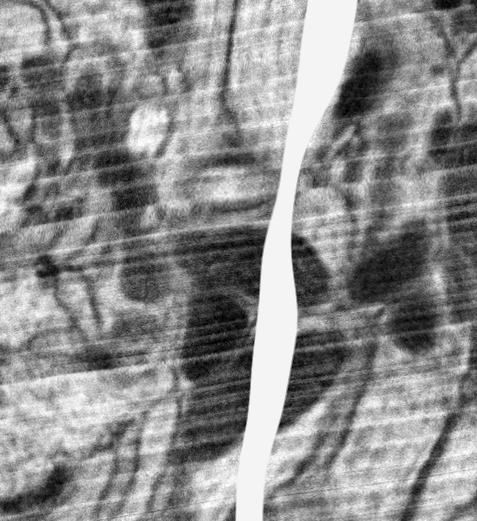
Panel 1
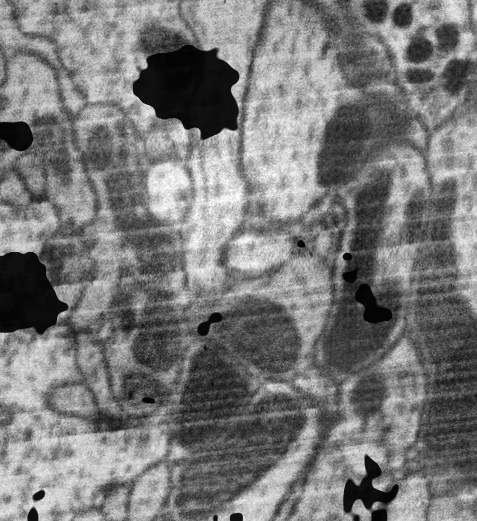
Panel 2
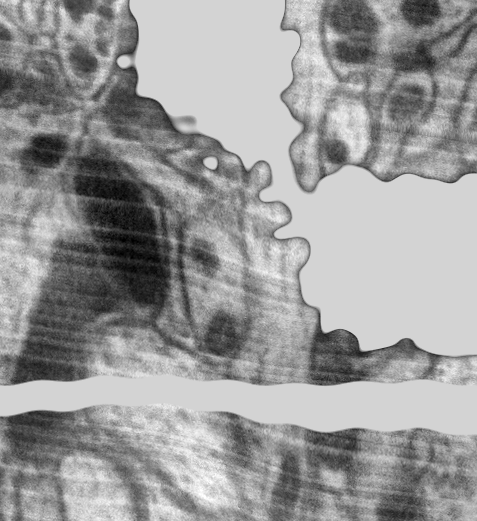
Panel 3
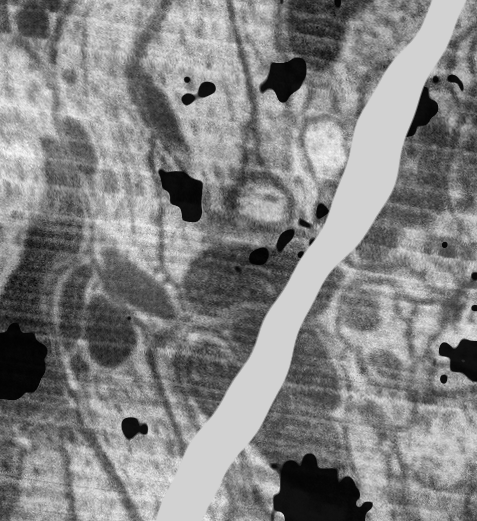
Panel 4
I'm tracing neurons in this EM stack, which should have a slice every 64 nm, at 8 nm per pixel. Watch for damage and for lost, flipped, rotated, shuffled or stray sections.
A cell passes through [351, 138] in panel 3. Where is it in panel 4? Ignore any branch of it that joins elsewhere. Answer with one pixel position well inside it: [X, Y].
[326, 153]

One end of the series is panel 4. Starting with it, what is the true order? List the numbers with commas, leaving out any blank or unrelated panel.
4, 1, 2, 3

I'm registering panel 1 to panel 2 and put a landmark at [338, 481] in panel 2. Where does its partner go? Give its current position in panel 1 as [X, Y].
[391, 411]

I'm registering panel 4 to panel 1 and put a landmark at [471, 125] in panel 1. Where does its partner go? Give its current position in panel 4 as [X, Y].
[47, 140]

